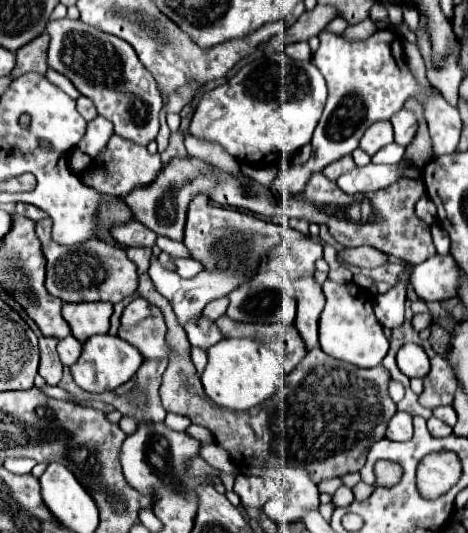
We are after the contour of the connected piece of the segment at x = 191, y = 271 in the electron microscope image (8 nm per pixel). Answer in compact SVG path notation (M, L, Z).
M174 259L174 263L176 263L176 273L184 279L192 279L204 269L204 265L198 263L196 259Z

